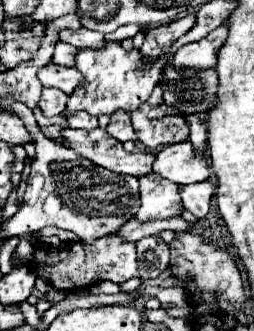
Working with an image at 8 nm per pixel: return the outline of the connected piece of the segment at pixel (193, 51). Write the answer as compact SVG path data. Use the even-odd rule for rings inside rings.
M227 25L213 29L207 37L183 45L173 55L173 67L177 69L209 69L217 65L217 55L227 41Z

